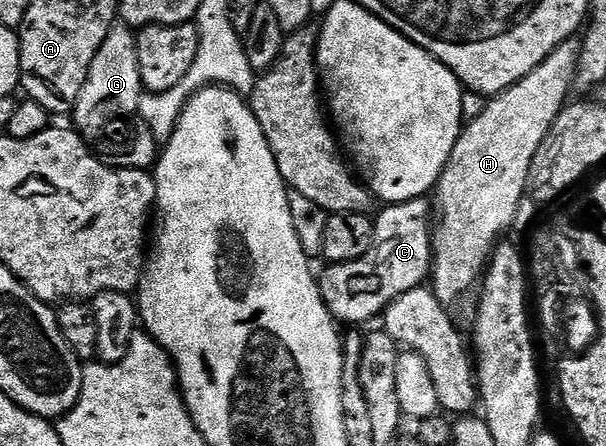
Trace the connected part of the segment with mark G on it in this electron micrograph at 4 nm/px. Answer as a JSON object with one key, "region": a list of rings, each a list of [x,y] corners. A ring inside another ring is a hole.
{"region":[[[118,22],[107,34],[103,46],[99,46],[99,54],[95,54],[91,70],[87,70],[87,82],[83,82],[83,90],[79,90],[77,105],[71,113],[72,127],[80,132],[86,141],[94,142],[93,140],[100,138],[101,131],[112,120],[121,120],[124,116],[136,117],[142,95],[137,32]]]}

